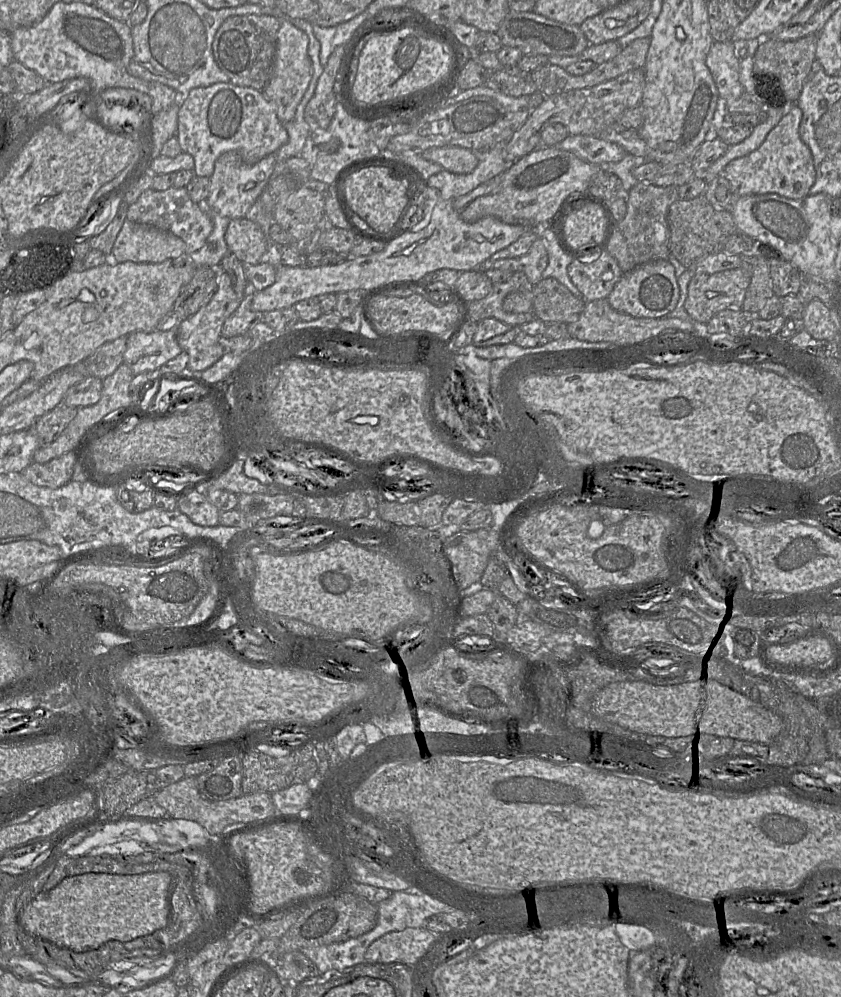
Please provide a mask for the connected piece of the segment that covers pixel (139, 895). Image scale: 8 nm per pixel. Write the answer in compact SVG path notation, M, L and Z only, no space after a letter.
M168 872L139 875L86 873L66 877L48 892L39 893L23 908L19 915L19 925L29 934L74 952L98 949L110 940L128 942L167 926L171 882L172 876Z

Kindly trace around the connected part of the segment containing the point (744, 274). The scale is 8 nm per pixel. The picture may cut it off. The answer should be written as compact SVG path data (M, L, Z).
M742 268L713 274L694 274L688 285L688 295L684 303L685 310L693 320L708 323L715 314L722 310L742 309L750 281L751 273Z

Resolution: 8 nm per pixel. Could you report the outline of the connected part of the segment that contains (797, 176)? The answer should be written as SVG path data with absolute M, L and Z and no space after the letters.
M796 104L790 107L757 150L732 160L721 172L720 175L731 185L733 198L777 194L787 199L800 200L808 195L816 180L813 157L799 135L802 110Z

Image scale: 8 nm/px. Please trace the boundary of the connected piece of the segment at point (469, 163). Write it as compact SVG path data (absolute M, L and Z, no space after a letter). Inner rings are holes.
M458 146L432 147L421 153L423 158L455 174L469 174L478 165L478 153Z

